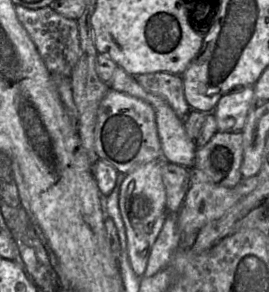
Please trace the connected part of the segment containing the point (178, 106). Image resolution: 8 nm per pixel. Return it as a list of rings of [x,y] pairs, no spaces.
[[[158,71],[140,74],[136,81],[146,91],[162,97],[181,119],[191,110],[184,95],[182,75]]]

